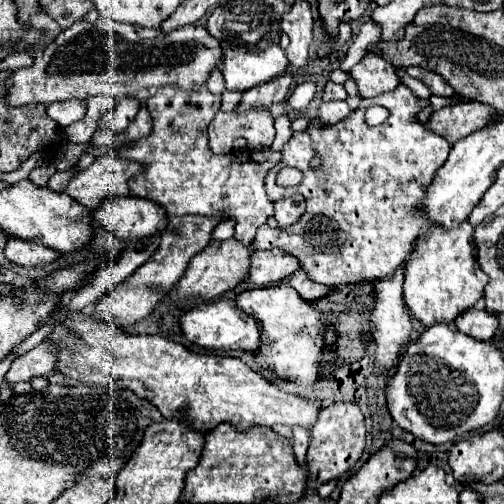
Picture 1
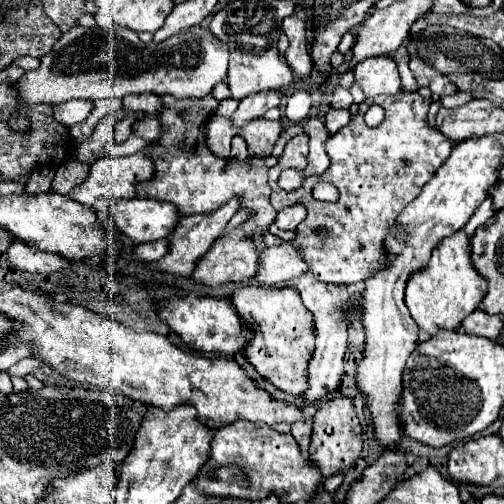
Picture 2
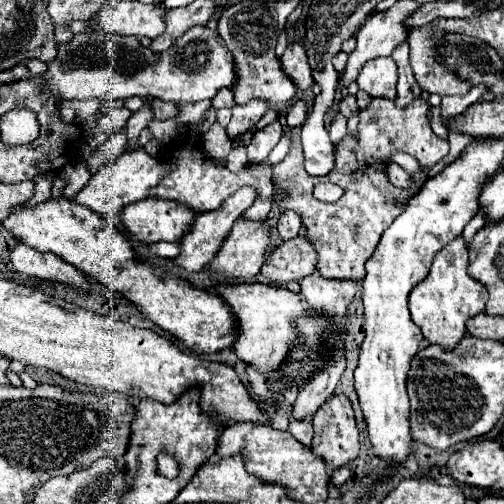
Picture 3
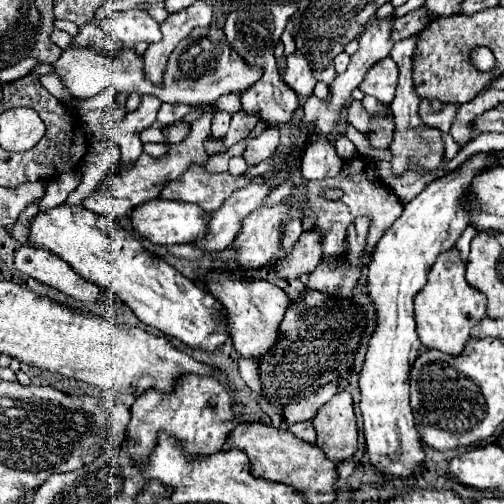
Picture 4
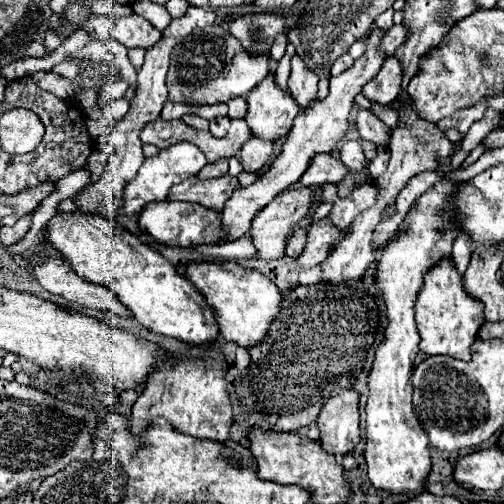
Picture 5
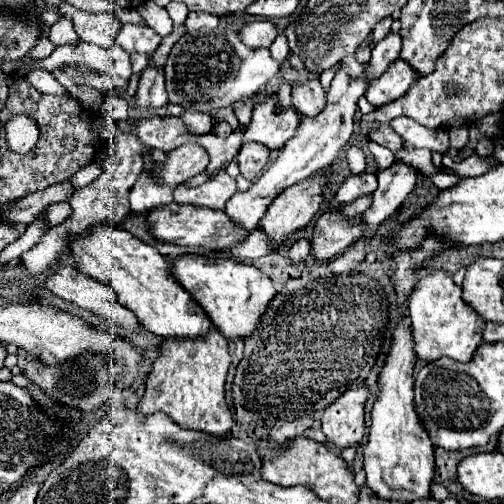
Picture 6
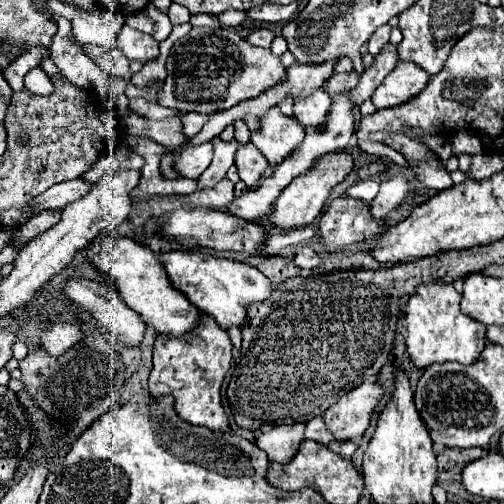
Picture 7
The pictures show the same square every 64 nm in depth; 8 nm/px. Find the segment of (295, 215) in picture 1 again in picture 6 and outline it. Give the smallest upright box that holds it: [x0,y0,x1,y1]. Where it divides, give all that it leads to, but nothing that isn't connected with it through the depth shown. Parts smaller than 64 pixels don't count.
[288,240,310,262]

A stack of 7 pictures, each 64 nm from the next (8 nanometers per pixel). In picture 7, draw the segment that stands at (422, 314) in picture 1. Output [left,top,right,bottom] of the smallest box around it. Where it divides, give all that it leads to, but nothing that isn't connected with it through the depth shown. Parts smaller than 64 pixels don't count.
[406,284,488,370]

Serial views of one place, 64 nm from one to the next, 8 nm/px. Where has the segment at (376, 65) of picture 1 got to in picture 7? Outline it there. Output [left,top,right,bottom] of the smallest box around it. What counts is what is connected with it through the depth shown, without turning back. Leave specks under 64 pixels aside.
[372,62,430,110]

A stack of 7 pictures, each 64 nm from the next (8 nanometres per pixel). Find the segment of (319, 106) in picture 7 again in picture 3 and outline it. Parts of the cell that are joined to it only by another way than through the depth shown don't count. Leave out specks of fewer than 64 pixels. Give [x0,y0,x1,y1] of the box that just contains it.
[282,42,314,90]

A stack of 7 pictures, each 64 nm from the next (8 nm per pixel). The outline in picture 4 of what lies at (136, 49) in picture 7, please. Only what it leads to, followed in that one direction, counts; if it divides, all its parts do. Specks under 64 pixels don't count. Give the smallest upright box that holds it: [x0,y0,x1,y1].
[104,8,162,46]

